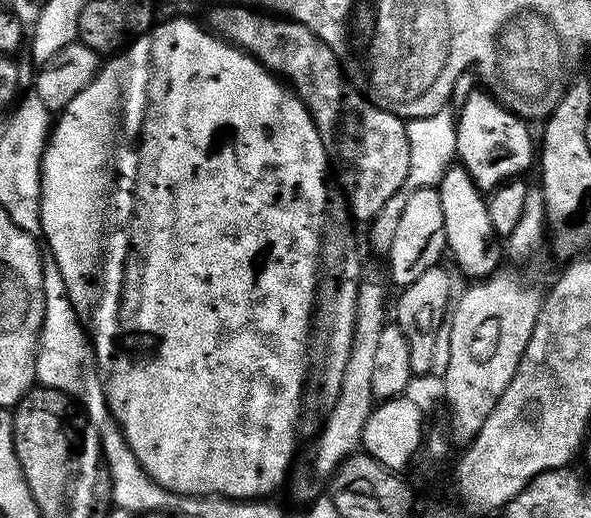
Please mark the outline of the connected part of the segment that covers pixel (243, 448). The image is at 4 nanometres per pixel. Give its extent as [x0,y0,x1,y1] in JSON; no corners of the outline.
[40,19,363,501]

